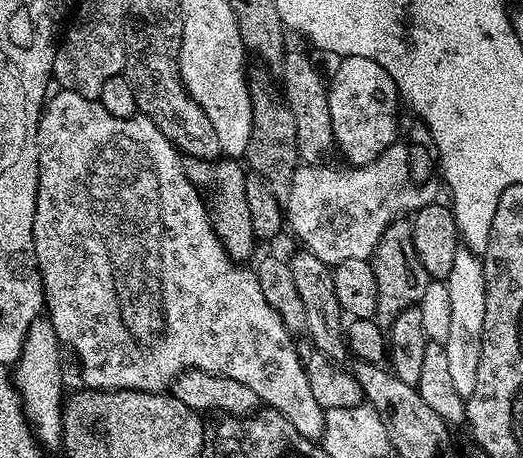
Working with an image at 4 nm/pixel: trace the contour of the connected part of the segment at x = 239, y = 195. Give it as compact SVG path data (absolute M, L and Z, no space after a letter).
M232 158L189 159L186 171L190 182L200 191L214 234L222 242L226 254L234 261L248 262L248 259L253 259L252 251L258 247L258 241L254 226L250 226L250 209L246 202L246 172L236 164L239 163Z

